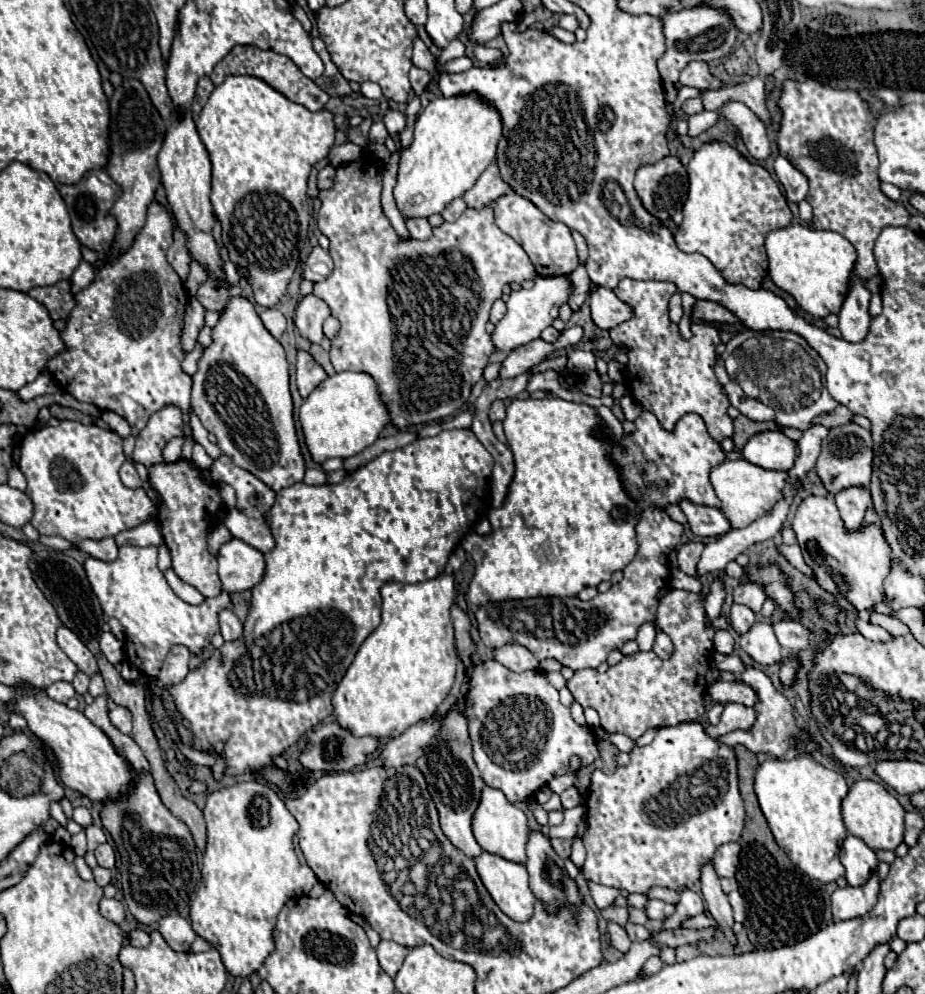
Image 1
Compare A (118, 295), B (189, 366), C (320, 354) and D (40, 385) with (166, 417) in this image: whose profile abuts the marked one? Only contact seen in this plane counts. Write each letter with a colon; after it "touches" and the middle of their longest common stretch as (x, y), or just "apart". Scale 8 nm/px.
A: touches (163, 408)
B: apart
C: apart
D: apart

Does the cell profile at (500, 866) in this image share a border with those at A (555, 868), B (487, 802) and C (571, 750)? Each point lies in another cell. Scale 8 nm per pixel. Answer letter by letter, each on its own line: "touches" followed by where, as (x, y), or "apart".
A: touches (529, 883)
B: touches (504, 858)
C: apart

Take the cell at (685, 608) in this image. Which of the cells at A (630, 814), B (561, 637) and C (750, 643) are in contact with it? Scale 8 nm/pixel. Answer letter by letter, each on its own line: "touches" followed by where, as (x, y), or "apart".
A: touches (679, 722)
B: touches (656, 611)
C: apart

